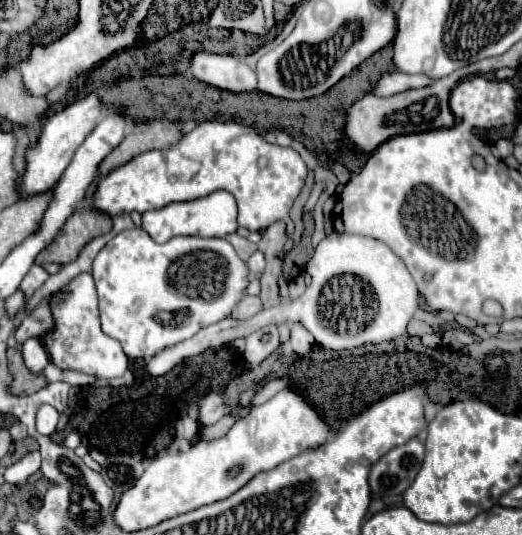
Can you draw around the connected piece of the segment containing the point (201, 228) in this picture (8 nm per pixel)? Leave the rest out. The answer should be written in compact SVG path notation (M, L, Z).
M213 191L205 197L185 201L185 203L171 203L157 211L143 213L143 229L157 241L165 243L177 235L197 235L197 237L227 237L237 231L237 205L235 197L225 191Z

